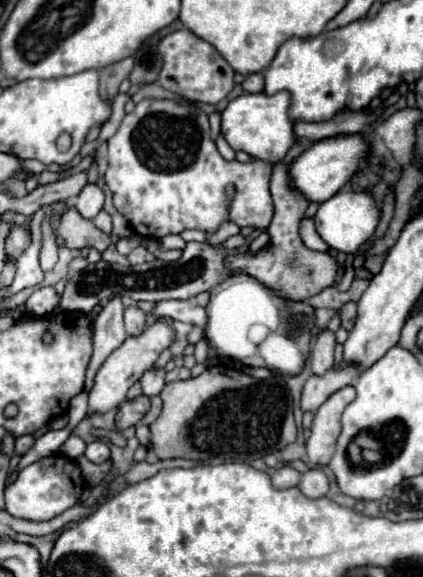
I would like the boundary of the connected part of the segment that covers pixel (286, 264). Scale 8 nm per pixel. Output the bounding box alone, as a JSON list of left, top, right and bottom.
[225,163,337,301]

